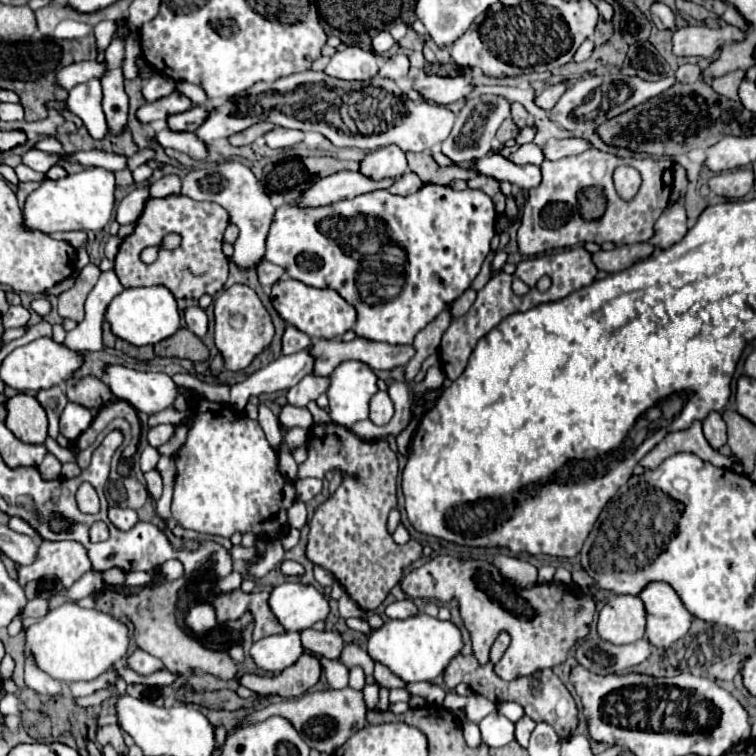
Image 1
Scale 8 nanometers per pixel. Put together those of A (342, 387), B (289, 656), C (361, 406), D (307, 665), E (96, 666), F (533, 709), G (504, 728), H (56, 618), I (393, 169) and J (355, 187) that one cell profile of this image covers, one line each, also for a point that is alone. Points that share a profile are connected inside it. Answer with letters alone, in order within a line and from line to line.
A C
B
D
E H
F
G
I
J

